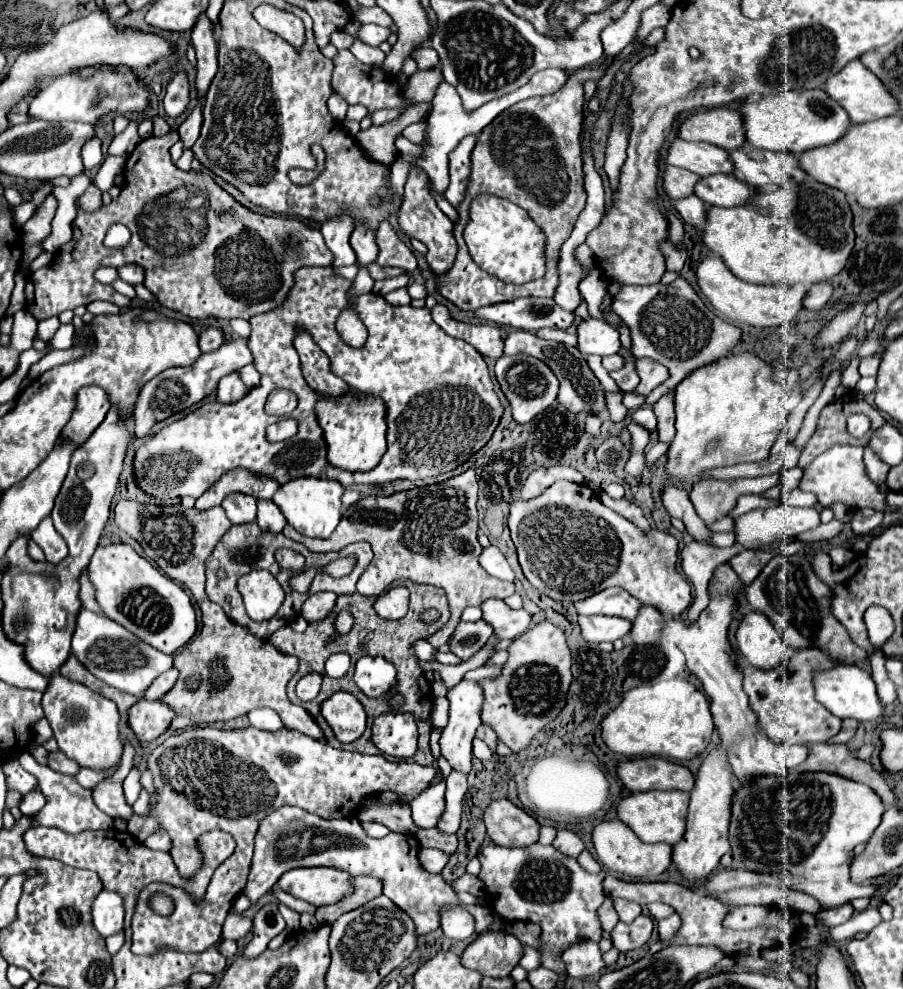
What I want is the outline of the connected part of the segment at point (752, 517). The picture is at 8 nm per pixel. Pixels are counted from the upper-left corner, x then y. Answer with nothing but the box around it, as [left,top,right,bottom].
[736,503,820,549]

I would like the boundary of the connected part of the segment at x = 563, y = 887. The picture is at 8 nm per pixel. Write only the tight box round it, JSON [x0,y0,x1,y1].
[478,843,606,973]

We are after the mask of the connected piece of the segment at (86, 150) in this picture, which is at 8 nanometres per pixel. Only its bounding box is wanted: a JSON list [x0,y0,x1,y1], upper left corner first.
[82,137,104,171]

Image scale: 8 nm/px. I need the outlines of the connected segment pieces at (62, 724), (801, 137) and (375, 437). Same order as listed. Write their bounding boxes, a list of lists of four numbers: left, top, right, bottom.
[[42,675,122,771],[740,89,852,159],[294,329,386,471]]

